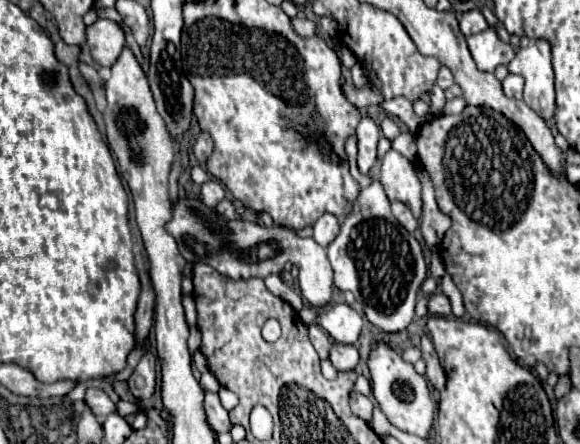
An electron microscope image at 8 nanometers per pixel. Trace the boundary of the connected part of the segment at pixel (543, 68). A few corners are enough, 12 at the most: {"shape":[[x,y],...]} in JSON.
{"shape":[[550,43],[518,49],[508,71],[526,79],[524,103],[556,111]]}

